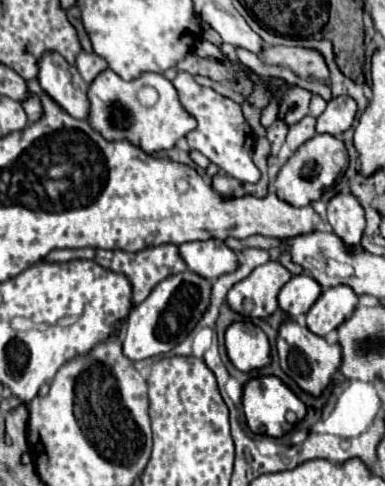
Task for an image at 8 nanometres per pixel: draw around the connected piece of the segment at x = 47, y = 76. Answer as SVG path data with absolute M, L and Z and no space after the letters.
M44 52L38 58L38 84L64 112L86 120L88 84L80 78L76 66L68 64L58 52Z

